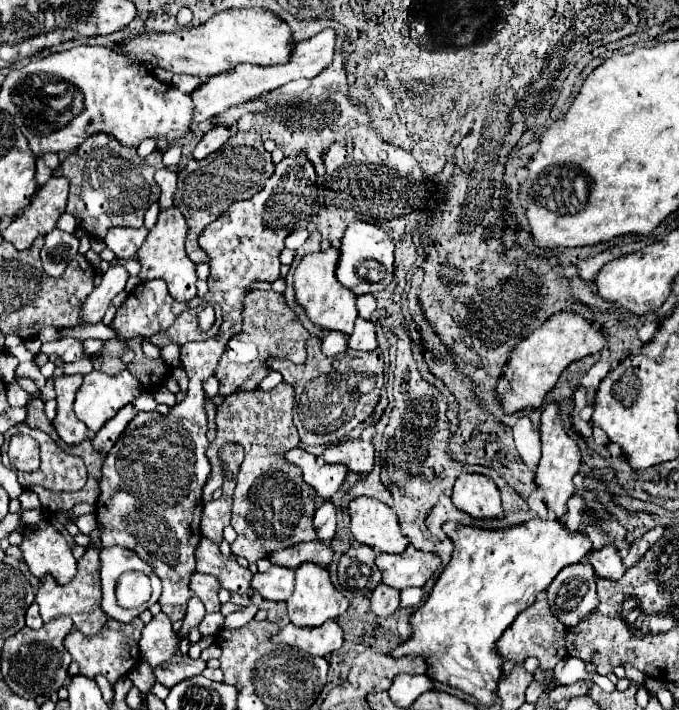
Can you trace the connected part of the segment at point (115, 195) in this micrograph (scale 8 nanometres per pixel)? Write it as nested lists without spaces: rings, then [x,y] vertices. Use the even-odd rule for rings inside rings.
[[[106,134],[86,138],[86,142],[68,156],[58,170],[54,170],[54,174],[70,180],[66,212],[76,218],[76,226],[82,232],[96,240],[104,240],[106,232],[114,226],[140,228],[144,224],[146,210],[160,196],[160,188],[154,182],[160,158],[160,152],[154,152],[152,158],[140,158],[134,148],[126,148]]]

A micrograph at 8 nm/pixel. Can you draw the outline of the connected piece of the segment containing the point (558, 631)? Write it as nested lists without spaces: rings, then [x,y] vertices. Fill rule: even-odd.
[[[540,598],[530,608],[520,612],[520,616],[500,636],[496,648],[498,648],[500,656],[504,656],[506,660],[510,660],[514,664],[524,664],[526,658],[534,656],[534,658],[538,658],[542,670],[552,670],[556,666],[556,662],[564,656],[564,634],[566,632],[568,632],[566,626],[560,620],[556,620],[556,616],[550,612],[548,600]]]

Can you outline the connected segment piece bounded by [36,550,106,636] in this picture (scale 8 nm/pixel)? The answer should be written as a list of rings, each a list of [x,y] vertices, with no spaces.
[[[86,550],[86,554],[78,560],[78,574],[74,580],[66,586],[54,584],[50,576],[42,578],[42,586],[36,592],[36,604],[40,606],[40,616],[44,622],[58,618],[58,616],[68,616],[74,622],[74,628],[80,630],[84,636],[94,636],[100,632],[102,624],[106,624],[106,614],[100,610],[100,576],[98,576],[100,560],[96,550]]]

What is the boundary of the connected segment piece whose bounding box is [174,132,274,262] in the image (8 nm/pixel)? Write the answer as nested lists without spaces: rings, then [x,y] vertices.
[[[238,132],[228,138],[218,152],[212,152],[204,160],[190,160],[186,168],[178,172],[178,190],[174,194],[174,206],[184,214],[188,222],[186,236],[186,254],[192,262],[208,262],[206,252],[198,246],[198,232],[210,222],[214,222],[222,210],[226,210],[236,200],[252,198],[262,190],[264,182],[274,172],[274,164],[270,154],[262,146],[262,138],[258,132]]]

